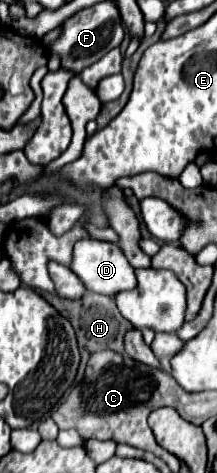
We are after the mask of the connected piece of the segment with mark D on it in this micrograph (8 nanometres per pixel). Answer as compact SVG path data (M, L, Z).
M83 240L75 244L75 262L71 264L71 270L81 278L87 290L103 294L103 296L115 296L123 290L135 290L137 288L137 276L135 268L129 266L129 260L125 258L123 250L117 244L101 242L101 240Z

